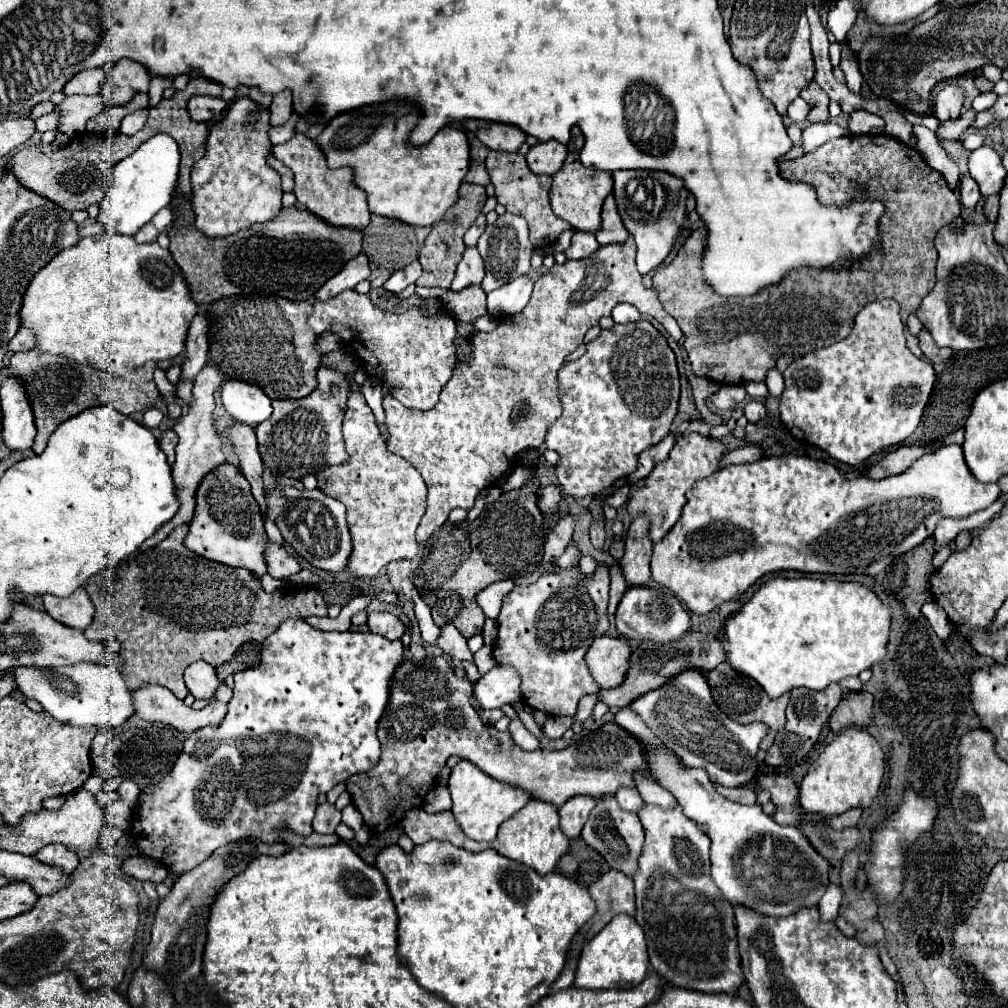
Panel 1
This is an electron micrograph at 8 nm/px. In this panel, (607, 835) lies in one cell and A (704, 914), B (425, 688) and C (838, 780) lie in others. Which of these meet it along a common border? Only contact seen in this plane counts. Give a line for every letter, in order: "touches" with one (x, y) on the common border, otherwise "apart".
A: touches (643, 843)
B: touches (604, 795)
C: apart

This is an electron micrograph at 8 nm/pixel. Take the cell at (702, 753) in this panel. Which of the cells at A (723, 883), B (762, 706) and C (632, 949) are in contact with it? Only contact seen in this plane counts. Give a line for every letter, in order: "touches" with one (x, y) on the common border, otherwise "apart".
A: touches (668, 746)
B: touches (727, 714)
C: apart

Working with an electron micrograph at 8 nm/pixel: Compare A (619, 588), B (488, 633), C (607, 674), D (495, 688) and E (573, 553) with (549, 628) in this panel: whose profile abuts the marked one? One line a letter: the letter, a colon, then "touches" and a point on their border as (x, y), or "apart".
A: touches (608, 591)
B: touches (497, 633)
C: touches (586, 661)
D: touches (518, 674)
E: touches (568, 568)

